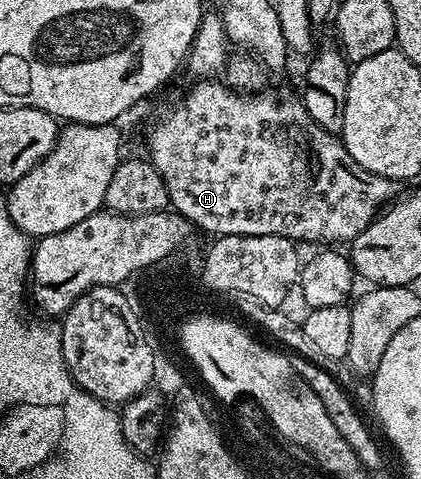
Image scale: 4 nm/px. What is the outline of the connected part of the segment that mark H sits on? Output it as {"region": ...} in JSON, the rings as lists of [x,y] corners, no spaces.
{"region":[[[197,81],[193,88],[154,125],[149,131],[149,152],[147,152],[148,158],[153,164],[153,168],[159,173],[159,177],[163,177],[163,185],[167,185],[167,193],[169,194],[169,207],[176,211],[178,215],[182,215],[184,219],[189,220],[190,224],[194,228],[202,227],[205,231],[210,231],[210,236],[220,237],[222,235],[278,235],[279,237],[287,237],[296,241],[298,244],[304,245],[304,243],[321,243],[317,245],[341,245],[337,243],[348,244],[356,235],[363,233],[363,229],[367,229],[367,225],[371,225],[373,220],[377,218],[379,212],[386,205],[392,204],[394,200],[398,198],[399,187],[398,180],[395,179],[384,179],[379,177],[375,173],[371,173],[367,169],[363,169],[363,165],[359,165],[359,161],[355,161],[355,157],[351,157],[351,153],[347,153],[344,143],[341,142],[340,138],[334,132],[323,129],[322,127],[316,127],[311,121],[311,117],[307,113],[307,109],[301,103],[300,98],[293,97],[293,99],[280,99],[277,95],[265,95],[266,93],[249,93],[241,94],[236,91],[229,90],[225,86],[224,82],[221,81]]]}

